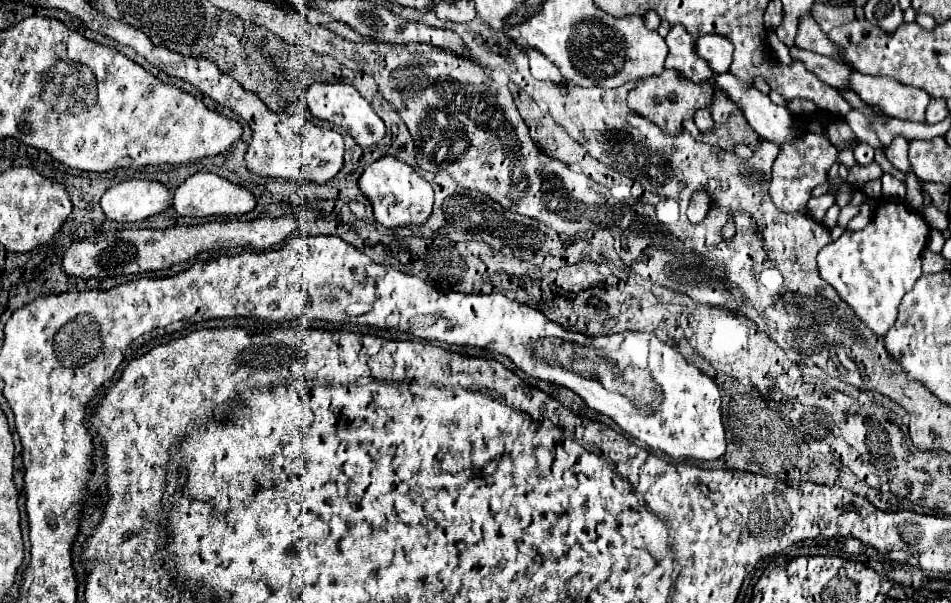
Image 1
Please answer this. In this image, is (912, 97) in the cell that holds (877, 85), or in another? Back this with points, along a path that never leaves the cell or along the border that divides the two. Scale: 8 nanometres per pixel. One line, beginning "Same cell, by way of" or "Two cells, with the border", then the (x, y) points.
Same cell, by way of (896, 92)

